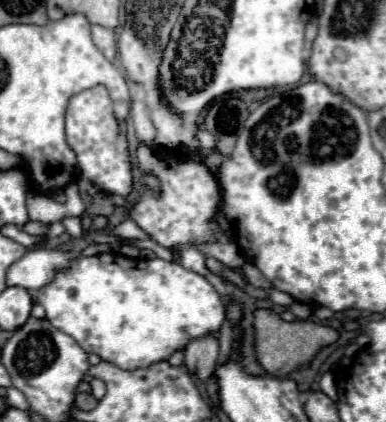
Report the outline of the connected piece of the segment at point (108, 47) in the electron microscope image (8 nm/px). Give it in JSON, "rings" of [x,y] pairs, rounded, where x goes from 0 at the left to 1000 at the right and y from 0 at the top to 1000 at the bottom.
{"rings":[[[241,59],[236,64],[236,83],[241,83],[241,102],[251,107],[251,116],[282,145],[303,145],[303,78],[293,69],[272,69],[272,64]]]}

